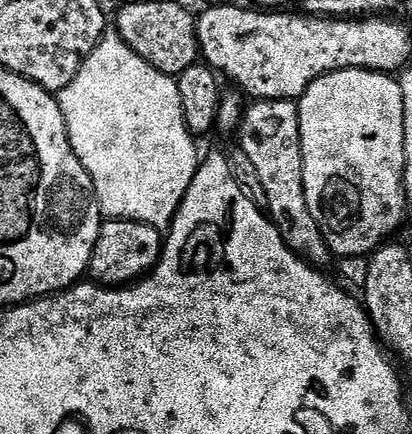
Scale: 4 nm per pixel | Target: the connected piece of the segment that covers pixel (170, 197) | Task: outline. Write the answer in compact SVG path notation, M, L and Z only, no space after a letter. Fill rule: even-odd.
M108 33L101 39L97 47L88 54L82 69L78 69L74 81L70 81L70 85L66 85L66 89L59 92L58 98L66 121L68 140L78 157L78 161L82 161L86 173L90 173L90 181L96 190L96 200L100 202L101 216L108 219L133 219L135 223L145 223L161 229L167 228L171 224L172 218L176 216L176 210L180 207L182 197L186 197L186 189L190 189L190 181L194 181L194 173L198 166L198 158L196 159L197 140L188 130L184 120L182 97L178 93L176 79L171 75L162 74L158 69L154 69L154 65L142 61L142 57L138 57L138 53L134 53L134 49L130 49L130 45L126 45L126 41L122 41L120 35Z

